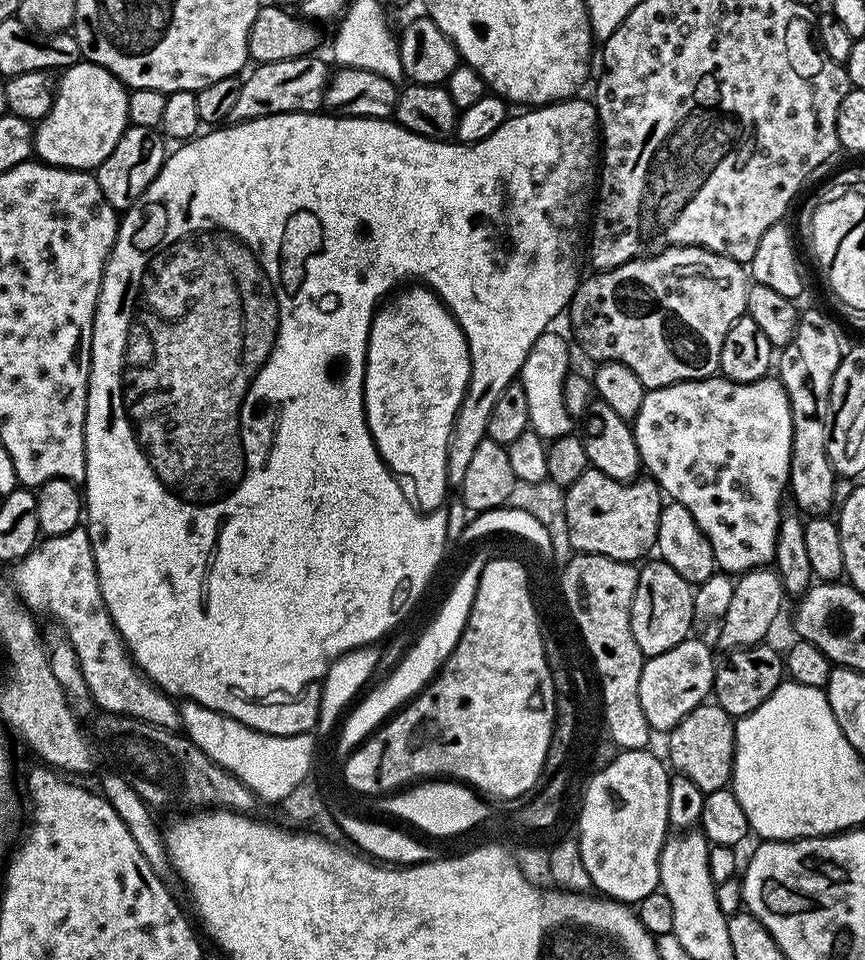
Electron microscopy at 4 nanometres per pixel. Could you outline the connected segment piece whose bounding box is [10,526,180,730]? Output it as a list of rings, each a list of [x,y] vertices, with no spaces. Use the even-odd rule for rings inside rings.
[[[87,527],[41,539],[32,552],[13,568],[16,569],[12,572],[10,584],[24,607],[36,614],[49,612],[67,633],[97,709],[108,712],[104,714],[112,718],[129,716],[132,720],[141,720],[159,728],[180,728],[177,701],[141,673],[128,655],[124,641],[116,633],[98,586],[98,570]]]

